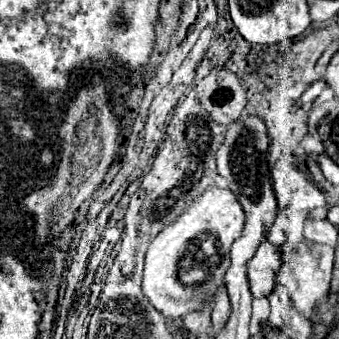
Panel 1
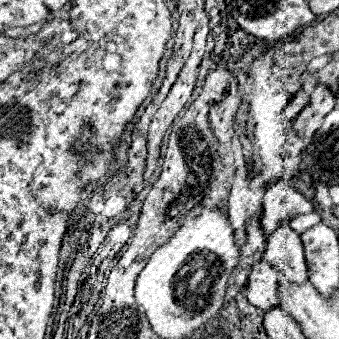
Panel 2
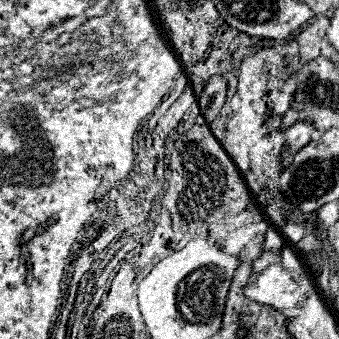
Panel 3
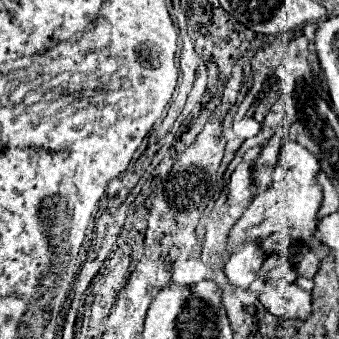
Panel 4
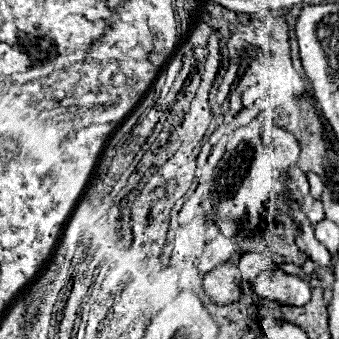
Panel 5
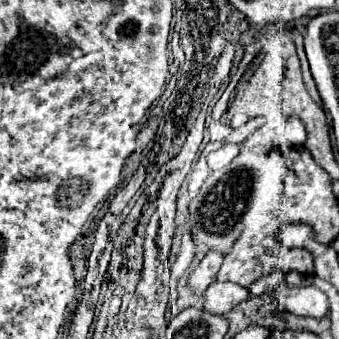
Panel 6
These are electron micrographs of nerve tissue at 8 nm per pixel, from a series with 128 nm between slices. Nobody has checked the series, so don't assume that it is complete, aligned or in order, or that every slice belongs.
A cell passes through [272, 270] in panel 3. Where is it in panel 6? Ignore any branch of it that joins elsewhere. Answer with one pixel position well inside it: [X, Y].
[311, 303]

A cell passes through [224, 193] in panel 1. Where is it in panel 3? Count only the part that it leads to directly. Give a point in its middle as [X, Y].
[180, 300]

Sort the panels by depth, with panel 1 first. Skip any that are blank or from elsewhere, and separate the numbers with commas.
1, 2, 3, 4, 5, 6

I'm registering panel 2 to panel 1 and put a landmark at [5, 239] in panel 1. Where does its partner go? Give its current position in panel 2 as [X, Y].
[5, 236]

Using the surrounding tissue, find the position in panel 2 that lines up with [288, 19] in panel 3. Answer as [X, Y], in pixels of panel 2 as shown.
[292, 18]

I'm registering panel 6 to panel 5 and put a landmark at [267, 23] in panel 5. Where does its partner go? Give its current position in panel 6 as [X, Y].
[280, 27]

